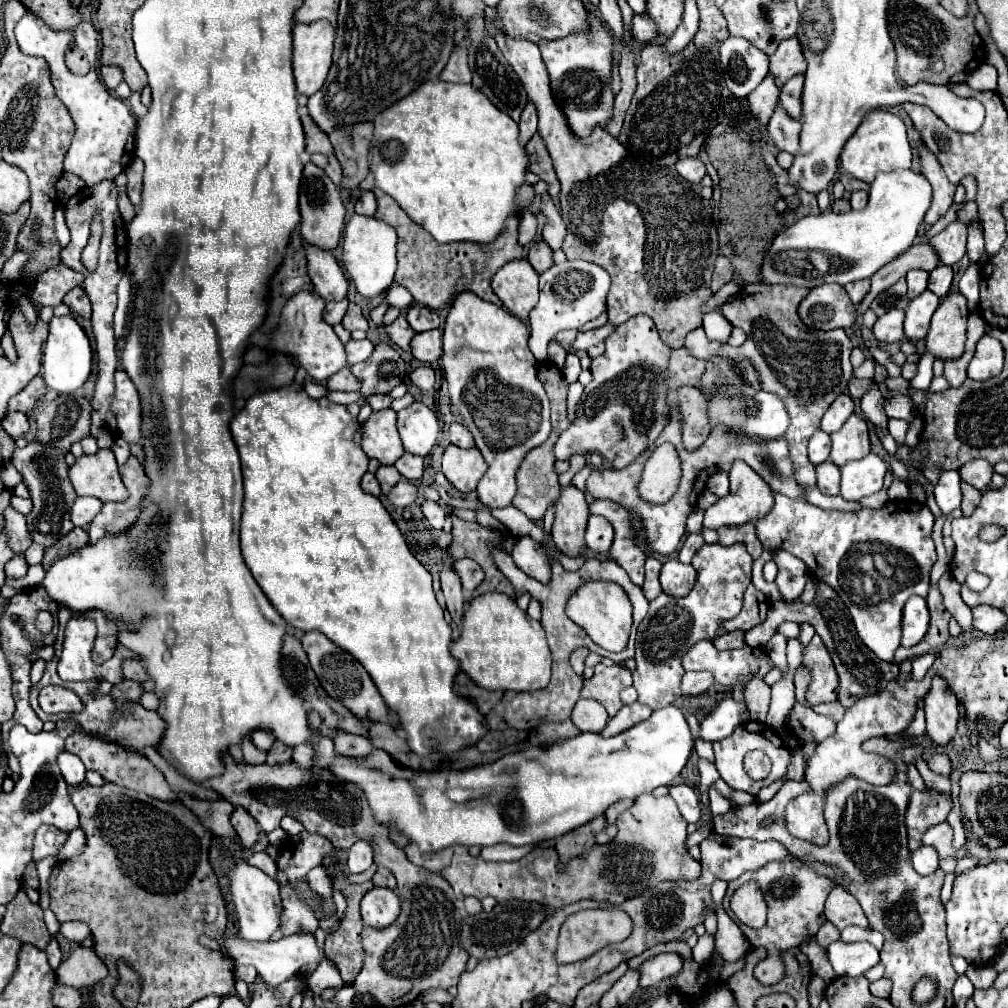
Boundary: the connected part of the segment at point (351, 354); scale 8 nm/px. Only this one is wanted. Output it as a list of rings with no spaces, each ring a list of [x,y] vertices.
[[[350,340],[346,344],[346,354],[348,354],[348,364],[358,364],[368,360],[368,356],[374,352],[374,344],[370,340]]]

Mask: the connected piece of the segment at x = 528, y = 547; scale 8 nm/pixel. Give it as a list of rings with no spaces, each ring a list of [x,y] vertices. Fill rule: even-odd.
[[[530,536],[518,538],[518,542],[514,544],[514,550],[512,550],[512,558],[514,558],[514,564],[520,566],[520,570],[526,576],[530,576],[538,582],[548,582],[550,558],[540,542],[532,540]]]

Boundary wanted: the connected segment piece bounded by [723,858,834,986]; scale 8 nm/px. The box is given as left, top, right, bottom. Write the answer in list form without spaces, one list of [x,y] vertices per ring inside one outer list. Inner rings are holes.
[[[792,858],[792,860],[786,860],[786,862],[768,862],[764,868],[756,870],[756,872],[746,872],[738,880],[728,882],[723,907],[728,916],[734,918],[734,920],[736,920],[736,916],[730,909],[730,899],[734,890],[740,888],[748,880],[758,880],[760,882],[760,888],[762,888],[766,904],[768,904],[768,922],[760,930],[748,928],[744,924],[740,924],[740,928],[746,934],[746,938],[750,940],[750,944],[764,946],[768,950],[768,958],[764,958],[754,968],[754,974],[756,974],[756,980],[760,984],[772,986],[772,984],[776,984],[784,978],[784,962],[780,958],[780,954],[788,948],[798,946],[802,940],[806,940],[808,936],[814,936],[818,932],[816,926],[820,926],[822,920],[824,920],[824,902],[826,902],[826,898],[828,898],[828,894],[834,886],[834,882],[826,880],[826,876],[820,876],[818,872],[814,872],[812,868],[808,868],[798,858]]]

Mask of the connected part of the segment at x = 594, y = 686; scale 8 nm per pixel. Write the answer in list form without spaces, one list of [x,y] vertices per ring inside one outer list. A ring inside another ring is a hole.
[[[598,664],[594,666],[594,676],[584,682],[582,698],[598,700],[612,718],[624,706],[620,700],[620,690],[624,690],[630,684],[632,684],[632,674],[624,666],[614,664],[608,668],[604,664]]]

